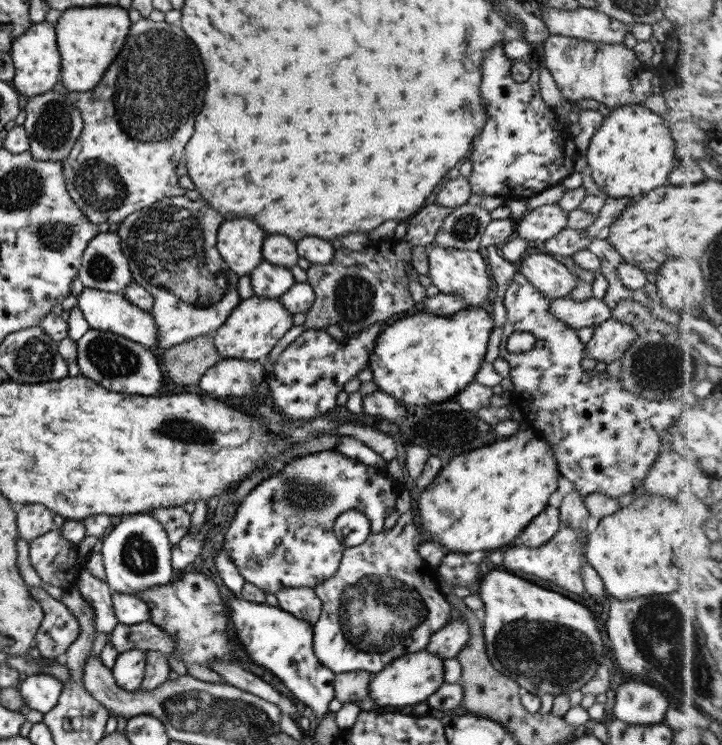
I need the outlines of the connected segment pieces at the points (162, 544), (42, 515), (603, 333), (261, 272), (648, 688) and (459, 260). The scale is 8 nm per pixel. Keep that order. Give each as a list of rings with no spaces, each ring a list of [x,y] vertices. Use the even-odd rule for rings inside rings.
[[[151,514],[126,515],[103,536],[101,555],[108,586],[116,592],[134,595],[156,586],[171,583],[178,573],[171,565],[171,546],[164,525]]]
[[[27,504],[17,506],[17,529],[20,538],[32,542],[41,534],[56,528],[54,516],[55,513],[46,508],[46,505]]]
[[[610,317],[594,327],[592,338],[587,342],[584,357],[606,364],[621,360],[632,343],[639,337],[631,324]]]
[[[260,263],[251,270],[250,286],[254,296],[279,299],[296,283],[292,271],[274,263]]]
[[[630,678],[617,684],[616,702],[614,702],[615,718],[638,726],[652,726],[665,722],[665,714],[669,702],[664,700],[662,690],[656,690],[644,680]]]
[[[432,243],[427,247],[429,271],[427,276],[442,294],[461,296],[465,302],[464,309],[488,308],[491,310],[494,297],[490,276],[486,271],[485,253],[482,250],[468,251],[454,248],[440,248]]]

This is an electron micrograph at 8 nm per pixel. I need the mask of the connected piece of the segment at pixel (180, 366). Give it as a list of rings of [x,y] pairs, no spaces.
[[[212,334],[195,336],[194,339],[184,341],[176,347],[164,350],[162,355],[164,356],[164,368],[168,371],[168,376],[176,384],[198,384],[202,375],[222,360],[217,349],[214,348]]]

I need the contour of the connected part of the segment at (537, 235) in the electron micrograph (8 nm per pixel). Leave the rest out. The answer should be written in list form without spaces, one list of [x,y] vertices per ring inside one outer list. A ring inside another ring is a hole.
[[[558,203],[537,207],[520,221],[515,222],[514,238],[544,243],[566,229],[566,223],[568,223],[566,214]]]

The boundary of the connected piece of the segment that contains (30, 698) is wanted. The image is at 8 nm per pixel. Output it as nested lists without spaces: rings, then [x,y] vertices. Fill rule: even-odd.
[[[31,674],[19,684],[19,692],[26,708],[43,715],[56,707],[62,689],[61,680],[47,674]]]

